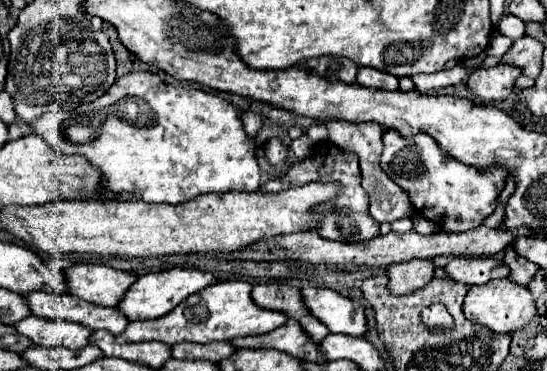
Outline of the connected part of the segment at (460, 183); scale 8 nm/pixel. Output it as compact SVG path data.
M386 130L382 136L384 152L380 158L382 170L410 196L410 202L420 214L432 220L440 230L464 232L480 226L498 204L498 196L506 186L508 172L500 164L490 168L466 166L440 150L432 136L418 134L404 138L396 130Z

